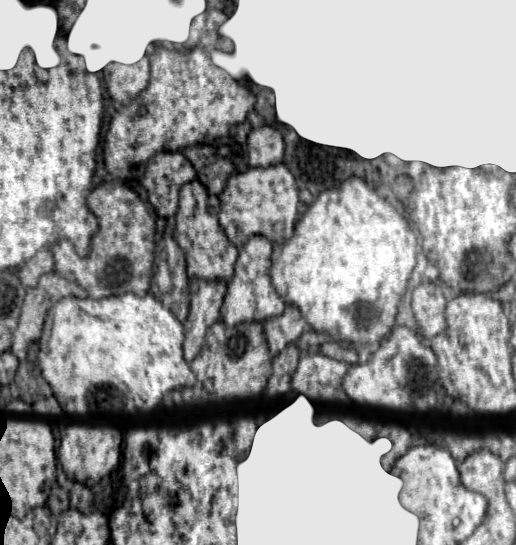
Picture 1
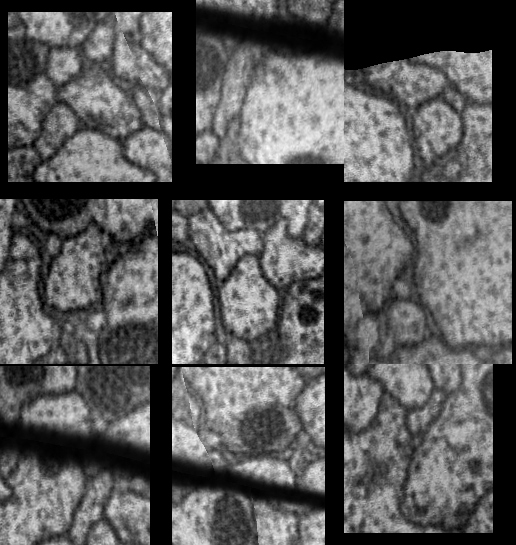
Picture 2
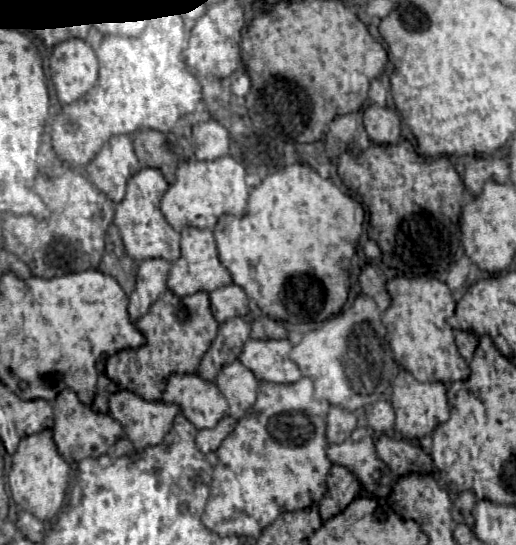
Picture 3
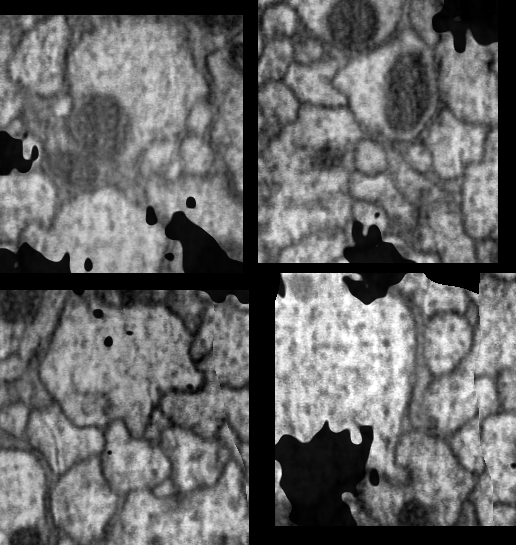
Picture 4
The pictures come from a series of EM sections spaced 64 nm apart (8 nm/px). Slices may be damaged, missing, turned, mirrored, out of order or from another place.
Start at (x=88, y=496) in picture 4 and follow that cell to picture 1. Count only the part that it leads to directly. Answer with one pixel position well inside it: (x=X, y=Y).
(x=92, y=449)

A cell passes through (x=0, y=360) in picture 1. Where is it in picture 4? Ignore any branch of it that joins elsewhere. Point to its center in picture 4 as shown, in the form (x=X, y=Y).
(x=8, y=369)

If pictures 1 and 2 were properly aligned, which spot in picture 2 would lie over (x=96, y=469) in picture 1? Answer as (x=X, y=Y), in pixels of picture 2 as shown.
(x=253, y=326)

